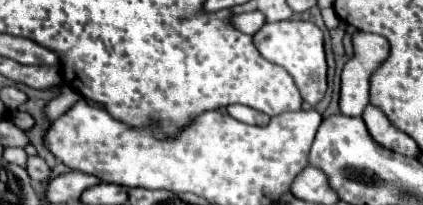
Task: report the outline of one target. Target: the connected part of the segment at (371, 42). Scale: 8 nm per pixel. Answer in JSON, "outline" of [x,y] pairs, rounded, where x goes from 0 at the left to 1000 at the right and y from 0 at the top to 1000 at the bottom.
{"outline":[[[842,151],[832,171],[839,268],[820,298],[806,356],[806,551],[849,571],[872,512],[872,395],[891,327],[920,278],[910,180]]]}

